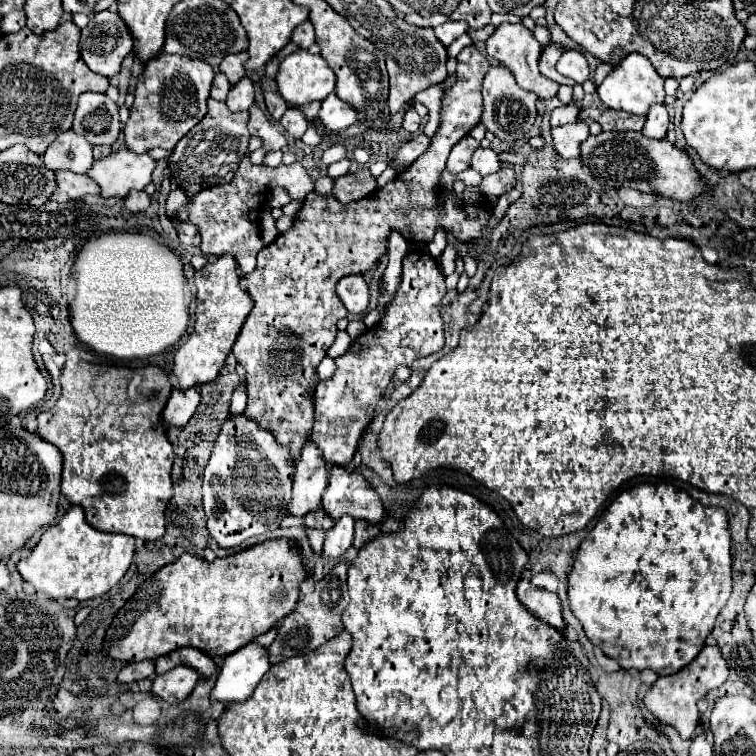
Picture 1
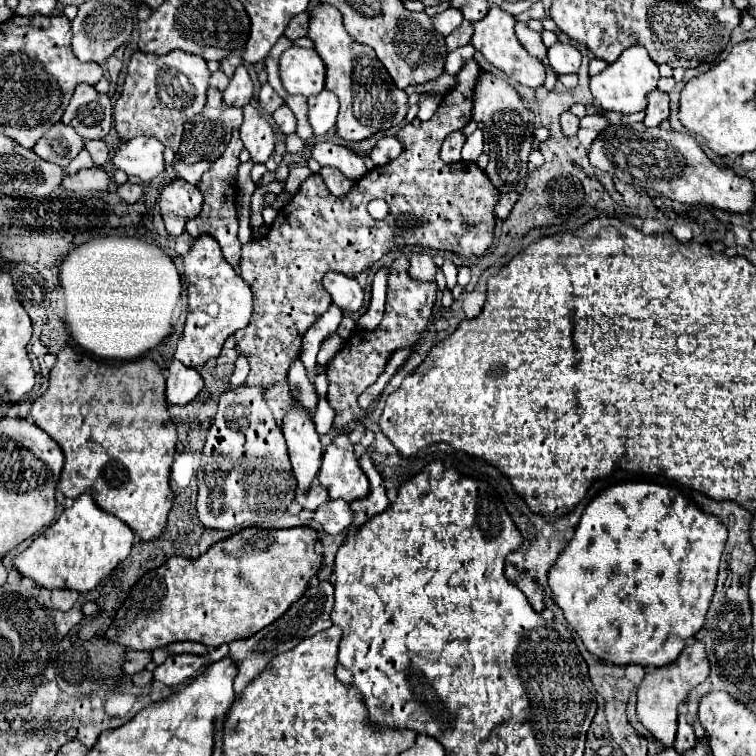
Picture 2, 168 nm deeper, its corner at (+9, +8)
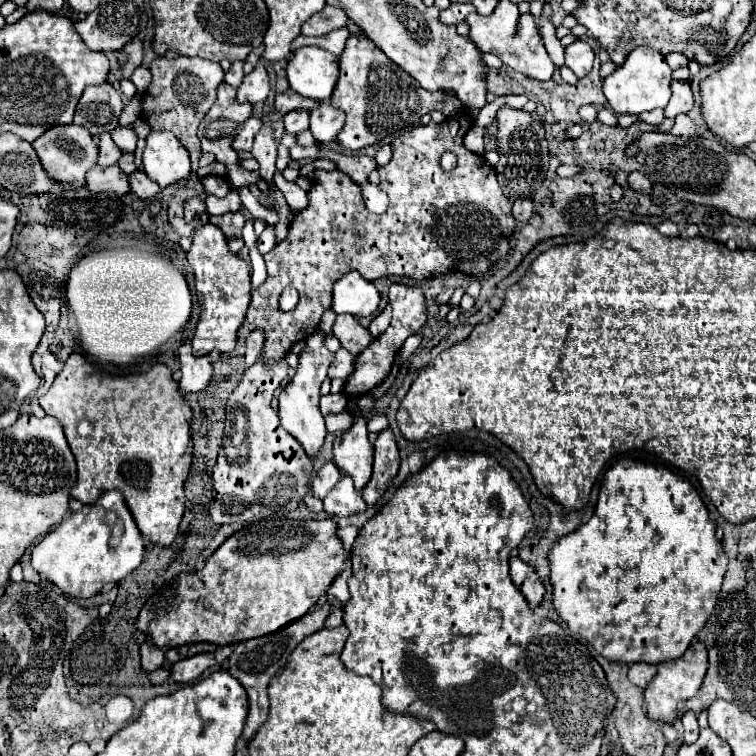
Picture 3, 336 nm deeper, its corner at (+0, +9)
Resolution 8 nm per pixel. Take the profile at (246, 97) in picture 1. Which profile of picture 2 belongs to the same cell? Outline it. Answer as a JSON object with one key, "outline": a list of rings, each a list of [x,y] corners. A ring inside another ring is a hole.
{"outline":[[[239,65],[231,77],[229,87],[223,91],[223,101],[227,105],[235,105],[235,107],[243,107],[249,103],[249,99],[253,97],[253,83],[251,77],[247,73],[247,69],[243,65]]]}

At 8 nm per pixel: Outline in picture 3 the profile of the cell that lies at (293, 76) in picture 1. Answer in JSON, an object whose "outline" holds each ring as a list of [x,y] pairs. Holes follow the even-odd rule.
{"outline":[[[318,46],[298,48],[288,66],[288,82],[294,92],[314,100],[328,100],[338,82],[338,58]]]}

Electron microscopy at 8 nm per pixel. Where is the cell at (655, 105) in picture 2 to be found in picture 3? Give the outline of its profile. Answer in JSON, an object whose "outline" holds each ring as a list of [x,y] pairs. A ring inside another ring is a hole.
{"outline":[[[672,80],[672,98],[664,108],[666,118],[676,118],[678,114],[686,114],[694,106],[694,96],[690,88],[690,80]]]}

